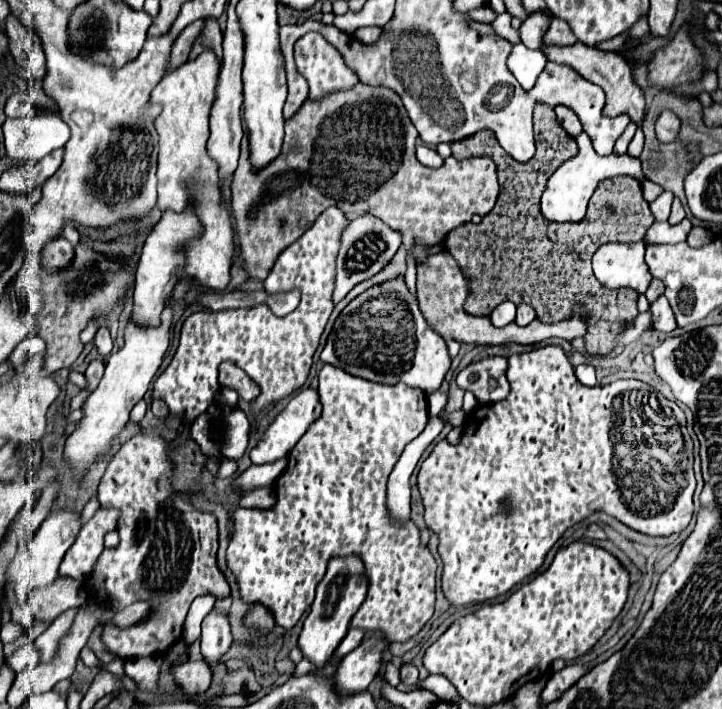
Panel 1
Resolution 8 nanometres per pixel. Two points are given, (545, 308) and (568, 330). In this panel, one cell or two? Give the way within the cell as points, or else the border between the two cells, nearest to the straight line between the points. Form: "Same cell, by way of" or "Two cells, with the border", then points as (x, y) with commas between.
Two cells, with the border (537, 318), (545, 324), (559, 323), (569, 319), (573, 306), (582, 304), (588, 312), (587, 333), (584, 338)

